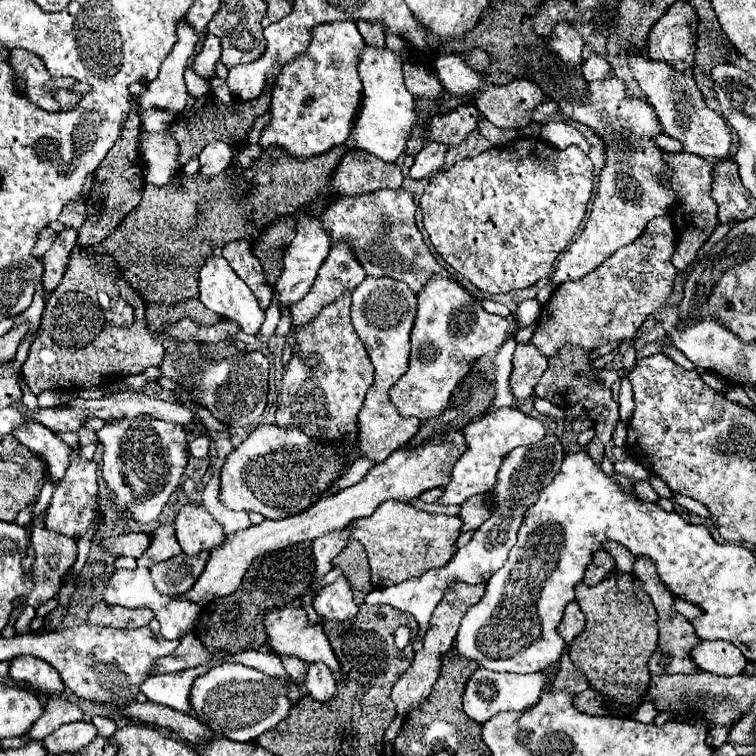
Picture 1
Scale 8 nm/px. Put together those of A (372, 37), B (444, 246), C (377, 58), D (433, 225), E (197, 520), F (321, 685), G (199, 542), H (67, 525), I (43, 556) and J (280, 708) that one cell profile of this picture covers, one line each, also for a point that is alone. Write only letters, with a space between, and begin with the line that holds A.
A
B D
C
E G
F
H
I
J

